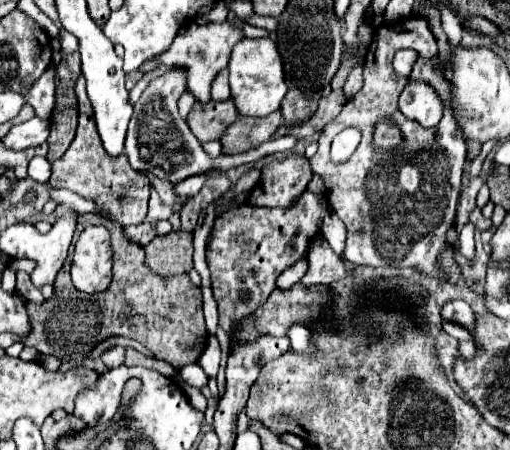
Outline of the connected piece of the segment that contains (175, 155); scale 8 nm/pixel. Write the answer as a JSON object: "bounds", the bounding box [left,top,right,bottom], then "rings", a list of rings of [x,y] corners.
{"bounds":[125,67,299,183],"rings":[[[171,67],[165,71],[161,77],[153,79],[145,91],[141,93],[139,101],[135,103],[135,111],[127,129],[127,139],[125,139],[125,151],[129,157],[129,163],[137,167],[139,171],[153,173],[161,179],[169,179],[171,183],[179,183],[191,175],[197,173],[207,173],[211,169],[221,169],[227,171],[231,167],[243,165],[243,163],[253,163],[265,155],[273,155],[279,151],[293,151],[299,139],[295,135],[281,135],[265,141],[257,149],[249,149],[247,153],[241,155],[219,155],[215,161],[207,157],[203,151],[199,139],[191,133],[189,125],[181,119],[177,111],[177,99],[187,91],[187,71],[183,67]]]}

